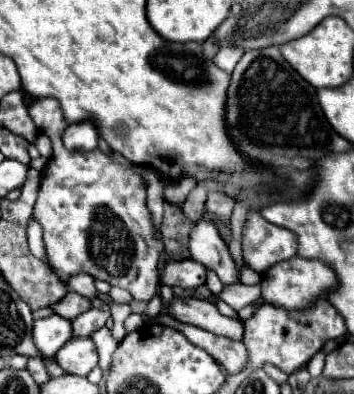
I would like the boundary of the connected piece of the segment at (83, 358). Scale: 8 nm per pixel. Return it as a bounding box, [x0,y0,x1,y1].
[55,338,97,376]

